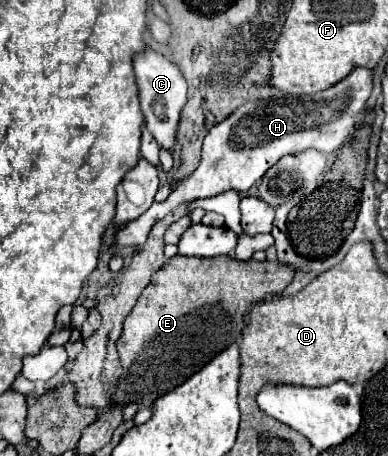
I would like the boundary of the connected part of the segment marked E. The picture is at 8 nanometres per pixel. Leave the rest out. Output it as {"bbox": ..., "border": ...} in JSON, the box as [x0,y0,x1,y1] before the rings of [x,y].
{"bbox":[117,256,295,408],"border":[[[175,256],[171,258],[163,270],[155,272],[149,286],[143,290],[139,302],[123,322],[123,334],[117,340],[117,350],[121,364],[125,366],[125,374],[119,378],[117,402],[129,404],[135,402],[141,408],[153,406],[153,402],[183,384],[189,376],[199,372],[203,364],[215,358],[219,352],[229,346],[241,342],[241,332],[245,324],[245,314],[251,304],[261,302],[269,294],[283,292],[295,276],[295,268],[283,262],[257,262],[257,260],[237,260],[233,256],[215,256],[215,258],[189,258]]]}

